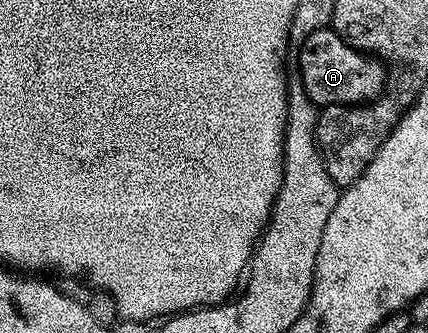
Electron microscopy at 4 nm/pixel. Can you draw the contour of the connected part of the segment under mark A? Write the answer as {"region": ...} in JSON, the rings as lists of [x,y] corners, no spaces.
{"region":[[[330,26],[313,30],[313,34],[309,34],[309,38],[305,38],[305,42],[297,49],[297,56],[297,74],[301,78],[301,85],[317,106],[366,104],[382,96],[386,87],[386,63],[380,63],[376,57],[347,44]]]}

